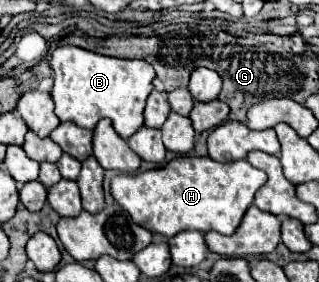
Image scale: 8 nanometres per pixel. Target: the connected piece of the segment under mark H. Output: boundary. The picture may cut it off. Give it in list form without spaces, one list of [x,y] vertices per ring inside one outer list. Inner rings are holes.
[[[177,157],[169,161],[165,167],[151,169],[135,175],[117,175],[111,181],[113,199],[131,215],[131,219],[145,227],[151,233],[159,233],[163,237],[173,237],[181,231],[195,229],[201,233],[217,231],[221,235],[231,235],[239,227],[245,211],[255,199],[255,193],[265,185],[267,175],[261,169],[249,165],[249,161],[233,161],[233,163],[217,163],[211,157]]]

